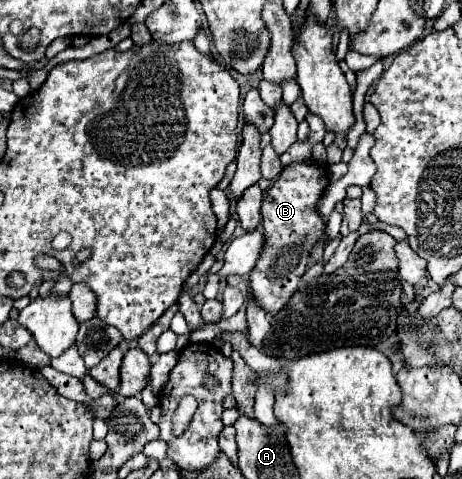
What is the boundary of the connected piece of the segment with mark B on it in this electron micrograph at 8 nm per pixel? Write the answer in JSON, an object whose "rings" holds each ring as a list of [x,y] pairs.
{"rings":[[[299,163],[281,171],[281,177],[269,189],[261,215],[263,215],[263,233],[265,233],[265,251],[261,261],[257,261],[253,273],[249,275],[249,287],[253,301],[269,315],[279,313],[289,297],[297,291],[299,285],[299,261],[301,275],[307,271],[309,253],[319,239],[327,239],[325,221],[317,217],[317,201],[327,187],[327,171],[319,165]]]}

